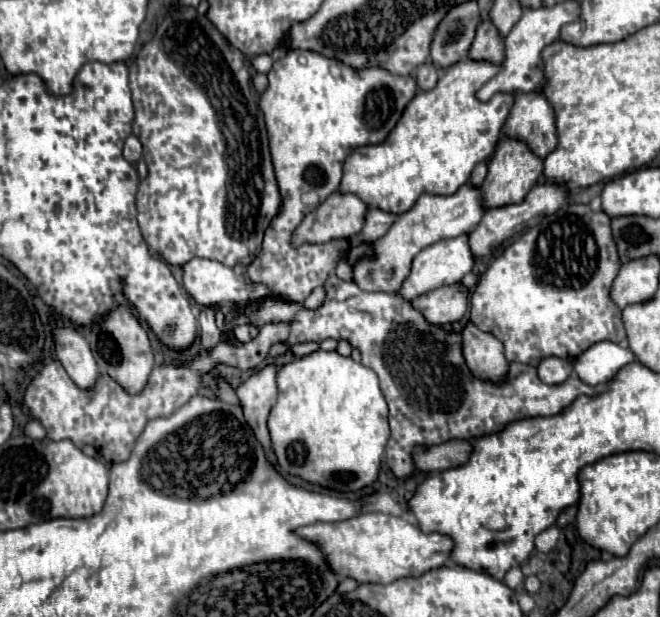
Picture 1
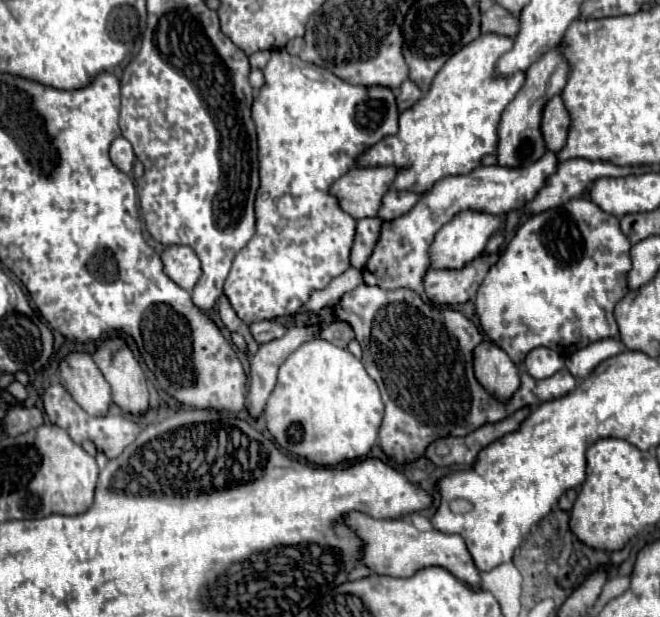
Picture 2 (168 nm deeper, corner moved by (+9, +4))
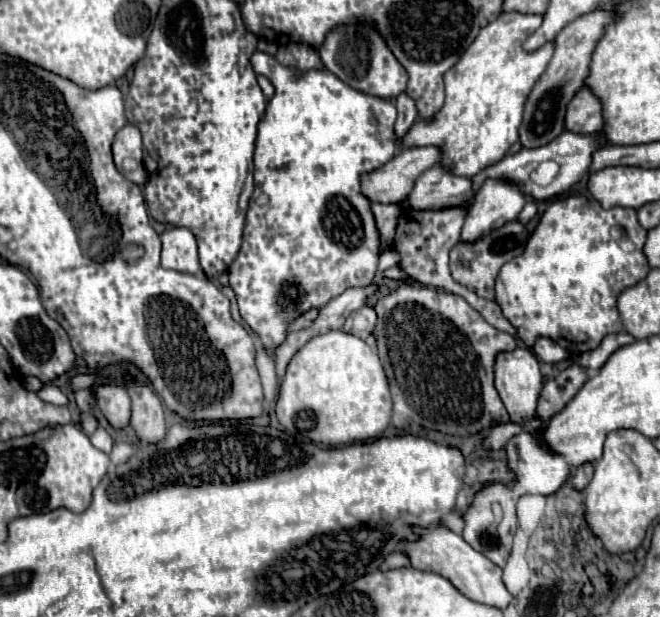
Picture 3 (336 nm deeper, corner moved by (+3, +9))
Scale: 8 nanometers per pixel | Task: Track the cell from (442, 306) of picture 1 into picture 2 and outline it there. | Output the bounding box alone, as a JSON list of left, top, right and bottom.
[425,254,501,306]

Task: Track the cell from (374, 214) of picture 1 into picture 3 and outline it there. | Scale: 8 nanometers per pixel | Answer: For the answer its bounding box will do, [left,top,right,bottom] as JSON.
[407,165,473,209]

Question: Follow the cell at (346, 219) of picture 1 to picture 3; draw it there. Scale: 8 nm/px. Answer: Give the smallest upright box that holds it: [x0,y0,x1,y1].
[361,147,439,203]

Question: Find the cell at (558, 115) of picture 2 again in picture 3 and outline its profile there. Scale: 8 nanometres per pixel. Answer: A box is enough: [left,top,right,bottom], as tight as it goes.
[565,87,601,133]

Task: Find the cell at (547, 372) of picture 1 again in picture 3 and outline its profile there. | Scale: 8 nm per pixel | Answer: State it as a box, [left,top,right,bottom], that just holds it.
[533,337,567,363]

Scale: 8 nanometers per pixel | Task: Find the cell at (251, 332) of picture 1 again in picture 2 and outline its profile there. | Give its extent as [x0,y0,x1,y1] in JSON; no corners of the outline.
[249,320,287,342]

